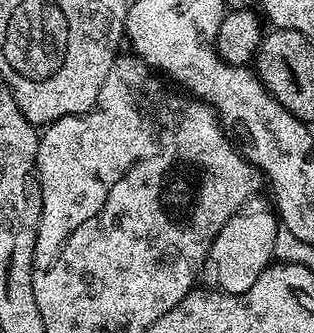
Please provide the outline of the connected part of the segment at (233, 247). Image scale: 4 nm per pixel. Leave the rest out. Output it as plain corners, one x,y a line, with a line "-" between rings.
257,196
246,202
237,215
224,224
220,234
213,240
202,271
207,287
235,296
250,290
264,269
270,266
280,224
271,203
262,199
263,197

